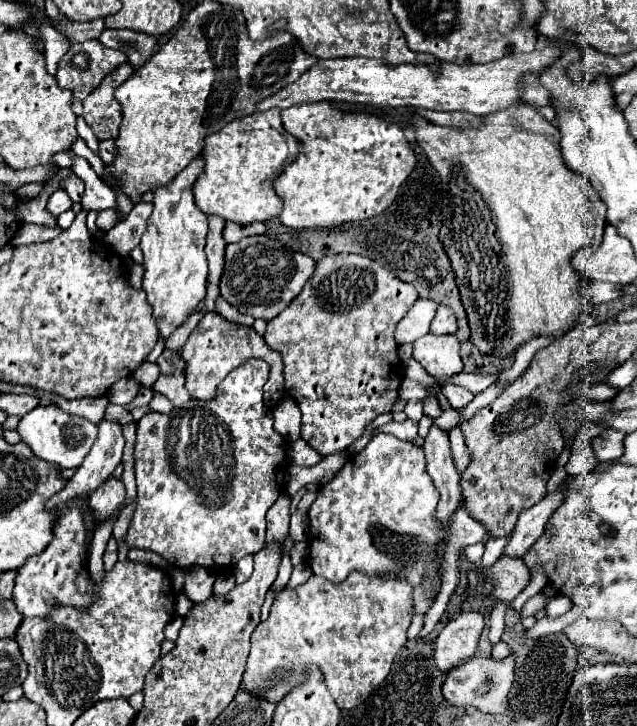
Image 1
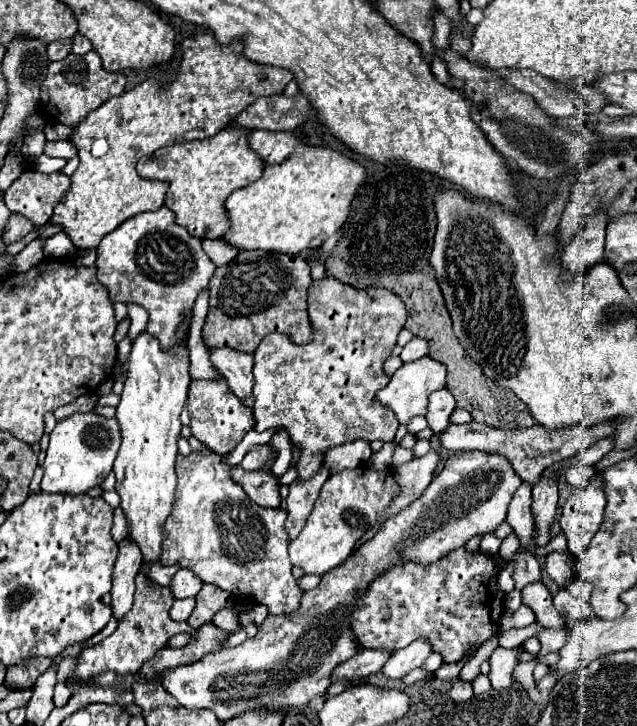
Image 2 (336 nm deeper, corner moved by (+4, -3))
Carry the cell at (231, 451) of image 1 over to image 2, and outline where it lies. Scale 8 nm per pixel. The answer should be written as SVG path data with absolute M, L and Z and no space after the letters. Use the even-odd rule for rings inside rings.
M209 448L201 452L193 450L187 456L177 454L177 492L169 520L165 520L165 540L161 544L159 560L163 566L179 564L183 568L189 568L203 582L221 586L237 598L253 598L253 602L269 606L269 614L291 614L299 606L303 592L299 590L297 580L291 574L291 562L287 554L289 540L283 532L287 512L281 508L263 508L253 504L253 500L245 496L241 484L233 482L233 478L229 476L231 466L225 464L223 458L225 456L217 452L209 452Z

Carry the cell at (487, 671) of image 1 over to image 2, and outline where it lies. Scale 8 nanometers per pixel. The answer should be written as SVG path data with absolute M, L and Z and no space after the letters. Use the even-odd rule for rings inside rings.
M457 678L457 680L453 682L453 686L447 690L447 694L449 694L449 698L455 700L455 702L465 702L465 700L469 700L469 698L473 696L471 682L465 682L465 680Z

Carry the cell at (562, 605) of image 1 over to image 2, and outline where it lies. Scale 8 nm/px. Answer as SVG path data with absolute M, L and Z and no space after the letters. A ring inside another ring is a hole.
M497 648L491 654L491 672L489 672L489 680L493 688L507 688L513 682L513 670L519 664L519 656L521 656L521 648Z

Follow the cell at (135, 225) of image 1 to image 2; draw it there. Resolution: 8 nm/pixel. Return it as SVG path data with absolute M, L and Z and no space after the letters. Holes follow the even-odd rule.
M161 206L155 212L137 214L125 220L111 234L107 234L97 246L95 266L97 266L97 278L109 290L113 302L137 302L149 312L147 332L159 338L161 348L169 348L175 344L175 328L181 324L183 316L191 312L197 294L203 288L207 288L209 278L215 270L215 264L201 250L201 240L189 236L189 232L175 222L175 216L167 206Z

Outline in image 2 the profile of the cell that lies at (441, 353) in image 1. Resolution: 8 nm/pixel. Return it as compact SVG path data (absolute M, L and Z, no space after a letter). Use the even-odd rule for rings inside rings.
M423 356L423 358L415 360L415 362L403 364L391 376L391 382L381 392L377 392L377 400L381 404L389 406L395 412L395 416L397 416L397 420L401 424L407 424L413 416L419 416L419 414L425 416L425 408L429 404L431 392L445 388L445 384L447 384L447 370L445 370L445 366L441 362L429 358L429 356Z

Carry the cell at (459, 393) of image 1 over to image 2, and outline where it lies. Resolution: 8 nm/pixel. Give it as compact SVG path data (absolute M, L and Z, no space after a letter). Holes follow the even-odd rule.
M447 388L433 392L429 396L429 410L425 414L429 428L435 434L443 432L449 426L449 416L453 410L455 410L455 400L453 400L453 394L447 392Z

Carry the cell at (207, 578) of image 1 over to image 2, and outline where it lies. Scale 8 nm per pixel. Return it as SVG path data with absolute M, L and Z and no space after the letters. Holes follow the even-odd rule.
M225 608L221 612L217 612L213 616L213 622L223 628L223 630L233 630L235 626L239 626L239 620L237 620L237 610L235 608Z

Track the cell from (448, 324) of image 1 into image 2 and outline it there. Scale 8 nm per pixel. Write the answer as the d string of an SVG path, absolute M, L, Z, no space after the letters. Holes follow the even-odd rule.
M413 336L411 342L407 342L403 346L403 352L401 352L401 360L403 362L411 362L411 360L419 360L423 358L425 354L429 352L429 342L421 336Z

